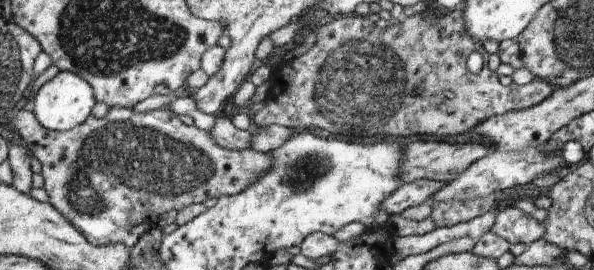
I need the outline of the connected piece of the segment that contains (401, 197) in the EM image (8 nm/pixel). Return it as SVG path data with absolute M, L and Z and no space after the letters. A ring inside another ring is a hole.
M416 179L401 184L381 202L381 207L389 214L400 214L407 207L429 202L432 195L447 182Z

